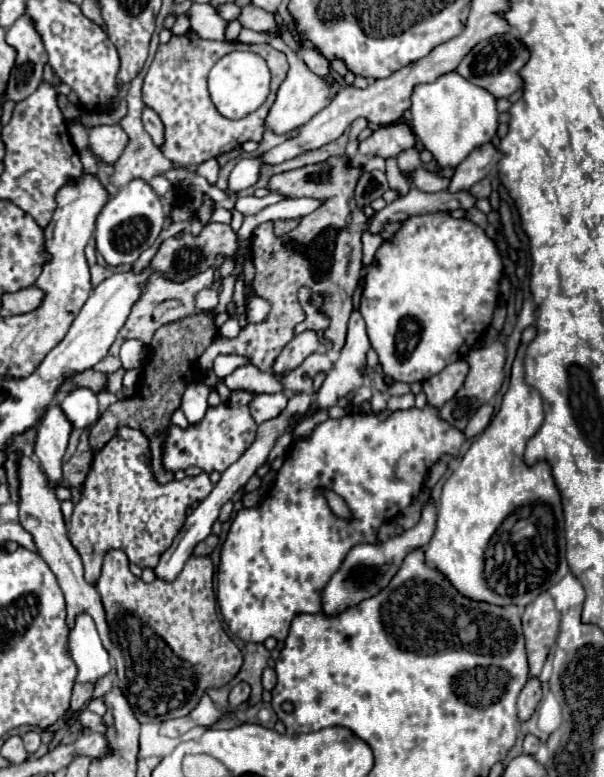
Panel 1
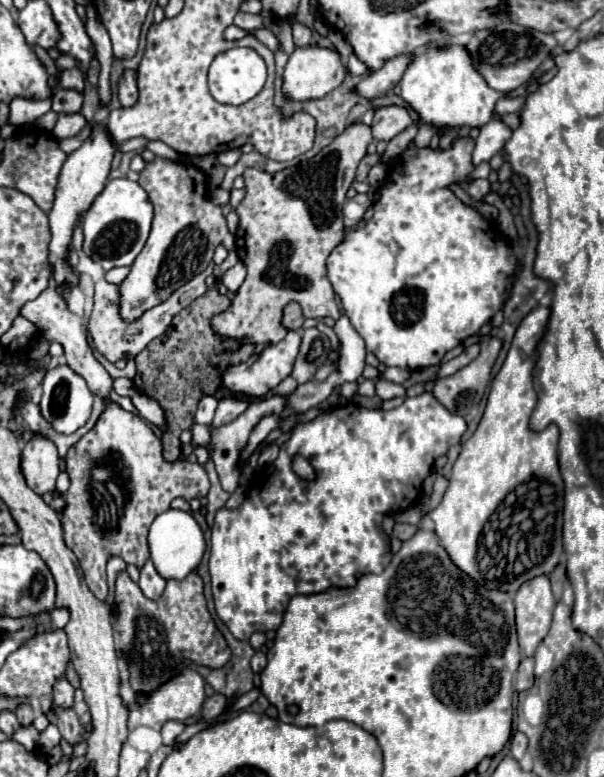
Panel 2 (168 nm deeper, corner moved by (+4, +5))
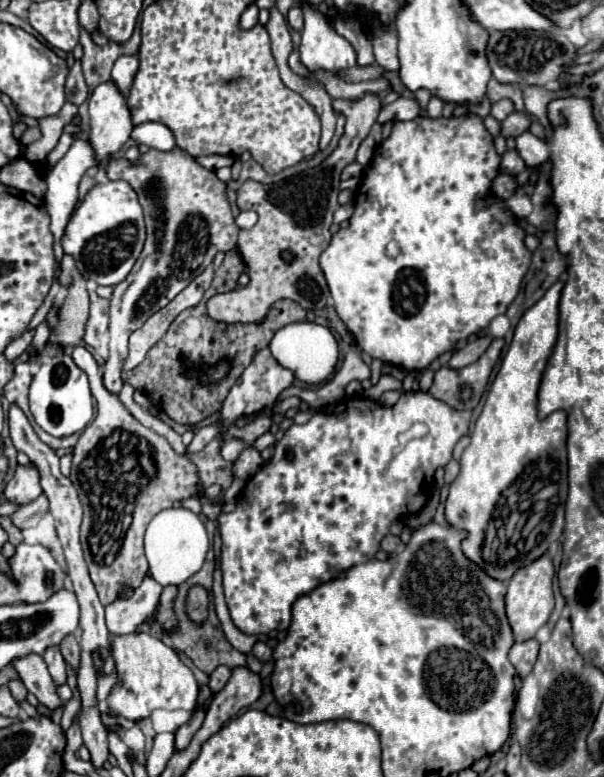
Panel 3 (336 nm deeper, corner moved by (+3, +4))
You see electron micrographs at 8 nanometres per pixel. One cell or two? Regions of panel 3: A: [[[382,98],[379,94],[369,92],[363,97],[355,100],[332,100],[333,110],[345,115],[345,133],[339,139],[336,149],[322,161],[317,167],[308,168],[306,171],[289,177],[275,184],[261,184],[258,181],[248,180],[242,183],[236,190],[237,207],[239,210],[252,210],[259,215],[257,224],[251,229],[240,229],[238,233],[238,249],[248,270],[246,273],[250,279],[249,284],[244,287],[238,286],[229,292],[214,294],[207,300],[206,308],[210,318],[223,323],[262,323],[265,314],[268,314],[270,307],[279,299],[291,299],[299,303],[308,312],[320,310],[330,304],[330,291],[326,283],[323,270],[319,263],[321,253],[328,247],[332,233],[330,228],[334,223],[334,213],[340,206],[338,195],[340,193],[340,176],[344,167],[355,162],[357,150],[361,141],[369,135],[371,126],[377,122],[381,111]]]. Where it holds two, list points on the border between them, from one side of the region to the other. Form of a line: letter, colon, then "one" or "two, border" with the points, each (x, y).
A: one

